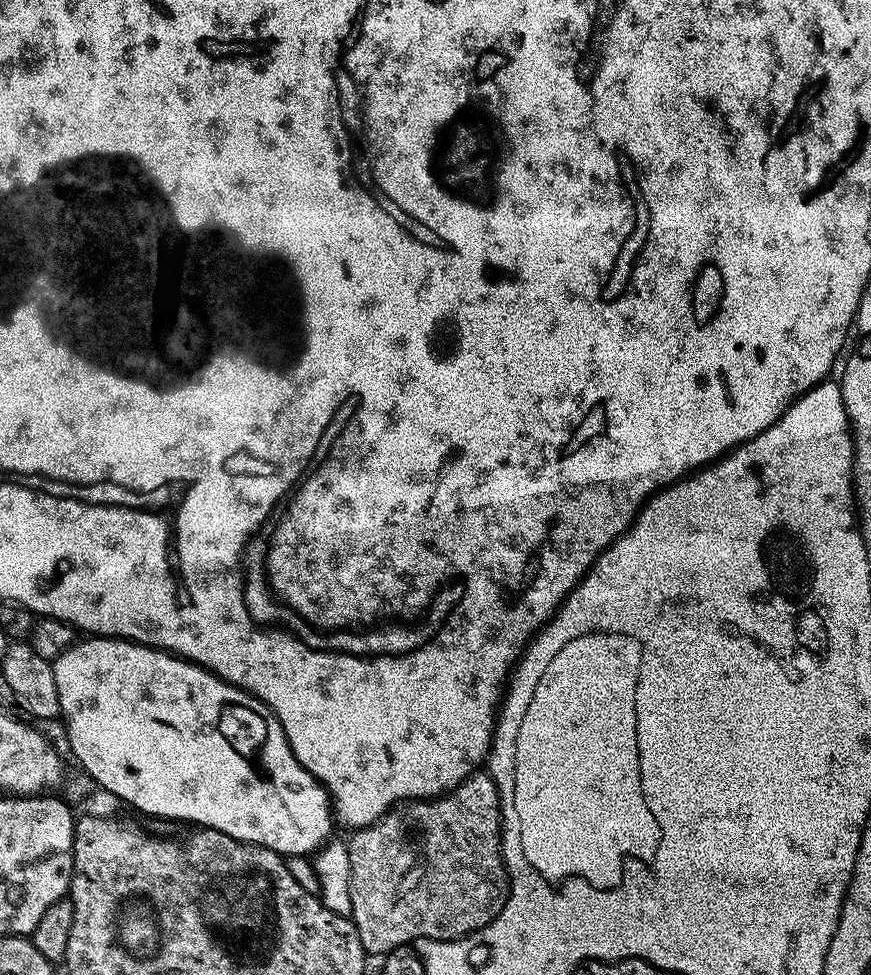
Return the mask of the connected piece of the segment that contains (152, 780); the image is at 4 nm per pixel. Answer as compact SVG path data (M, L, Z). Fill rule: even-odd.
M84 638L84 641L73 643L58 659L52 661L54 683L58 686L58 702L60 716L68 727L68 744L81 764L83 775L87 776L93 785L101 784L112 796L125 800L132 808L145 812L148 816L165 816L168 820L189 820L192 826L213 828L222 834L230 834L230 838L241 840L247 844L257 844L269 848L279 856L311 857L317 850L327 844L332 835L334 813L328 791L301 766L298 758L288 745L286 734L278 722L278 718L256 696L219 680L212 672L199 668L188 660L173 656L158 648L149 648L146 644L137 644L131 640L119 638Z

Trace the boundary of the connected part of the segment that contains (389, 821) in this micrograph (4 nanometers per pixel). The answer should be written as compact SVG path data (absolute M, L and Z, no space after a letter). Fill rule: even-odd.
M477 770L451 792L431 800L410 800L401 802L390 809L384 816L379 816L374 823L365 828L355 829L347 837L346 843L350 856L350 919L358 930L358 938L362 942L365 953L369 957L383 957L395 948L411 945L412 940L427 942L430 940L461 940L472 932L482 930L502 910L508 897L508 868L504 865L504 852L500 848L500 795L487 771Z

